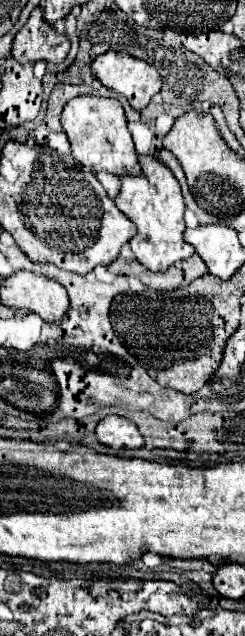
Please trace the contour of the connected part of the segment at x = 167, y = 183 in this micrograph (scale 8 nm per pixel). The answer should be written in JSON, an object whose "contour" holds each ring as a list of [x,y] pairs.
{"contour":[[[139,156],[139,164],[139,176],[121,176],[123,186],[115,204],[137,226],[137,234],[129,242],[137,260],[149,270],[167,270],[195,254],[195,248],[187,246],[183,240],[185,204],[181,188],[171,170],[167,170],[167,166],[163,166],[155,156]]]}

